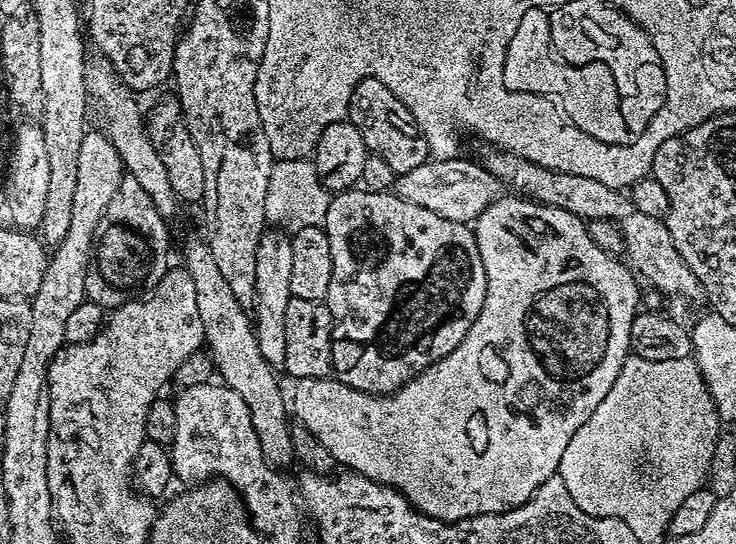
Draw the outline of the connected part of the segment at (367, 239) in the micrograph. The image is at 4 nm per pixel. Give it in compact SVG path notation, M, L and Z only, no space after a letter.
M355 186L348 191L337 191L331 197L322 227L330 238L332 273L326 303L332 315L332 372L335 379L354 390L362 390L375 396L386 396L389 392L399 390L406 382L410 382L416 373L446 358L446 354L450 354L450 350L454 350L460 345L462 338L466 338L486 298L486 270L482 266L482 254L478 254L475 231L468 224L459 224L451 221L450 218L442 218L422 206L414 206L414 202L406 202L398 198L391 191L369 192L363 187Z

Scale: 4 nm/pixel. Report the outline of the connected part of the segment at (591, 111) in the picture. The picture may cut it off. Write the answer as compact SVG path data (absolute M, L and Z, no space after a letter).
M531 12L524 16L522 22L518 22L518 30L514 30L514 38L510 38L510 46L506 50L505 81L509 85L520 86L516 84L525 80L532 84L531 91L535 95L549 97L558 104L560 100L563 115L572 121L575 128L581 128L585 136L598 138L600 144L629 143L630 133L626 118L622 118L618 86L610 70L604 64L583 65L584 88L572 88L568 72L569 65L553 53L548 16L544 12Z

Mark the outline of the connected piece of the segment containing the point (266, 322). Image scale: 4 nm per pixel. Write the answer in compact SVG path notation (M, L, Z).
M268 230L261 236L258 242L258 254L254 262L254 274L256 275L256 303L254 305L254 327L258 338L258 350L262 350L262 358L273 366L283 365L286 358L286 302L290 302L292 291L290 290L291 239L283 231Z

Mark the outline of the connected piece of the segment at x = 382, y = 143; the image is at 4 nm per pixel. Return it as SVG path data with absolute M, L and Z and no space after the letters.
M373 76L365 78L354 90L348 103L346 120L358 128L369 153L382 158L382 162L388 163L390 170L394 170L397 176L418 170L418 166L430 159L428 138L416 125L416 119L412 117L410 110L385 84L378 82Z

